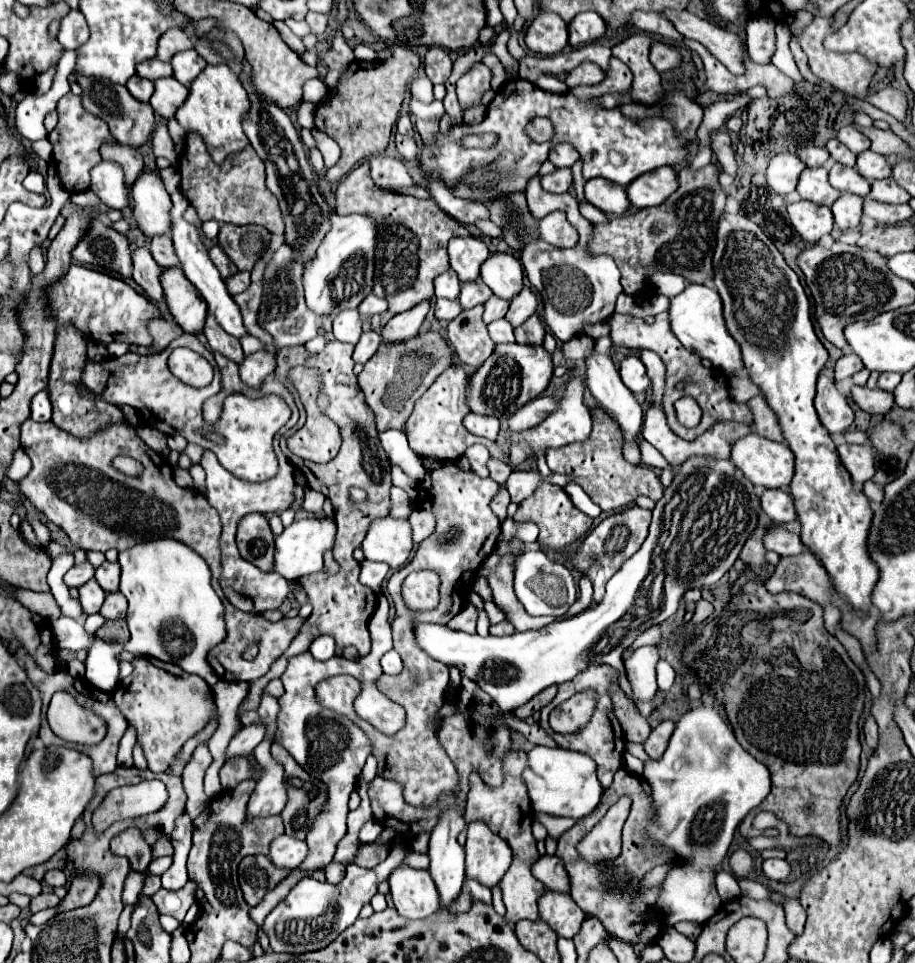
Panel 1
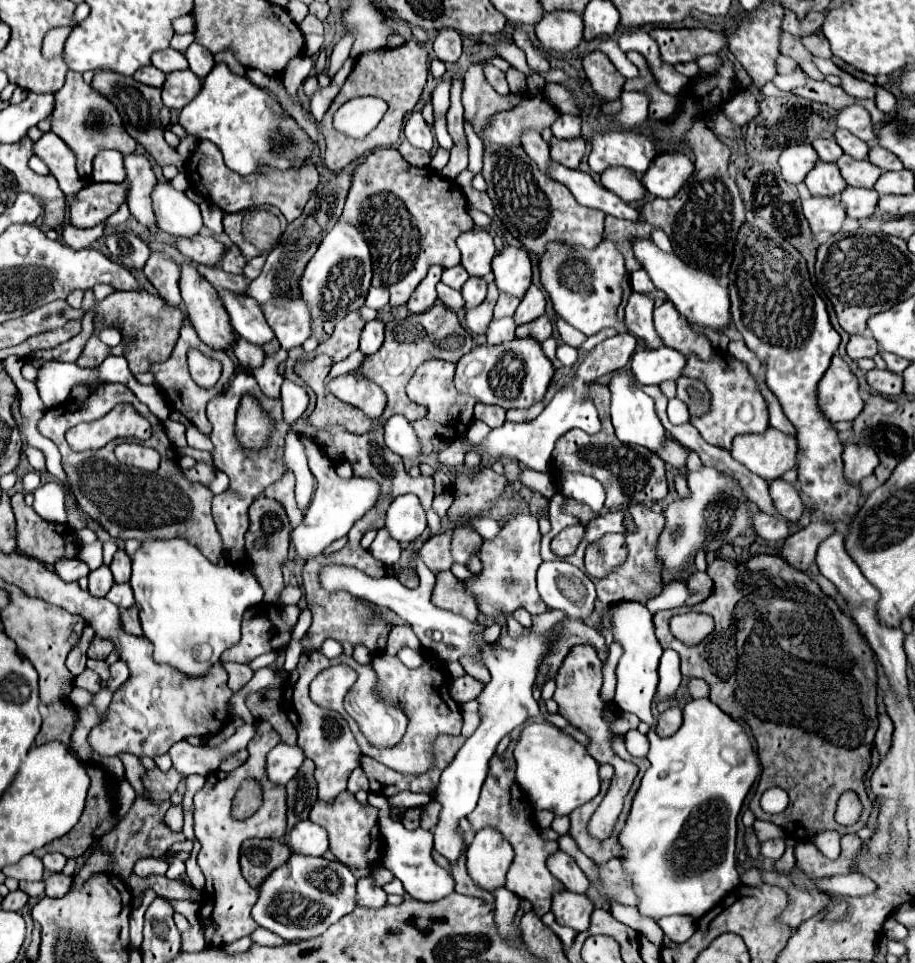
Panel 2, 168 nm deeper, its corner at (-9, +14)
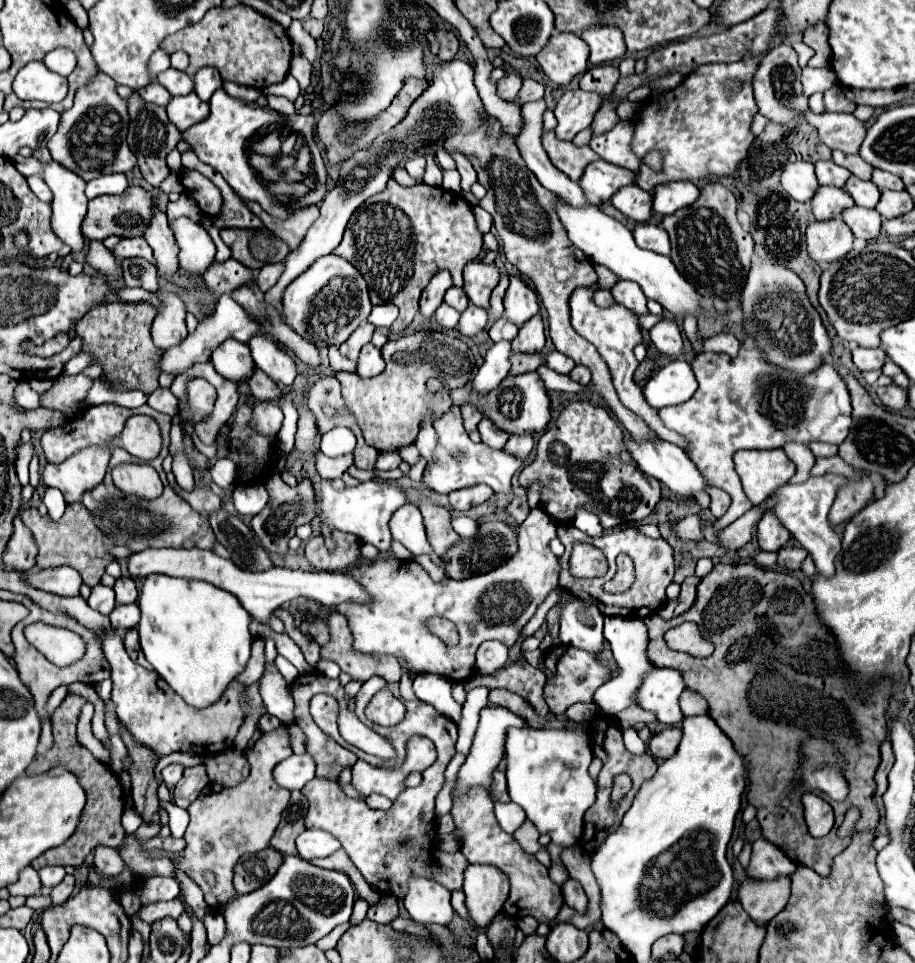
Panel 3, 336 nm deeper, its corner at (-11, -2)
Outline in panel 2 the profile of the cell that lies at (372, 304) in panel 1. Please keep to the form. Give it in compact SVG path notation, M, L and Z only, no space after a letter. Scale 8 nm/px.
M369 288L365 304L373 310L381 310L389 304L389 290L387 288Z

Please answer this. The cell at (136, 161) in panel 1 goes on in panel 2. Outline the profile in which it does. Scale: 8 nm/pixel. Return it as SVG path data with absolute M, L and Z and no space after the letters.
M125 154L125 184L127 184L127 204L131 214L141 224L155 224L153 208L151 208L151 192L157 184L151 162L143 154Z

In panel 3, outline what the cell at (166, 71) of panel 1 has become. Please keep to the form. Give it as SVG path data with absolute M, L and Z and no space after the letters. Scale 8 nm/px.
M173 68L159 74L159 84L163 84L173 96L185 96L193 92L193 80L185 72Z

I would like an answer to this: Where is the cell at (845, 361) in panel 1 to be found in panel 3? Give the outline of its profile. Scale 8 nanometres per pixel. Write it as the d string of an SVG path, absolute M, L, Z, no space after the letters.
M853 348L853 362L861 372L881 370L887 354L881 348Z

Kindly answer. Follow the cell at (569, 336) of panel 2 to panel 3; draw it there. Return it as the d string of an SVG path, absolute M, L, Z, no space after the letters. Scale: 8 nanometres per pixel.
M479 128L477 132L473 134L453 134L451 138L445 140L443 148L447 154L463 154L467 156L471 162L473 162L473 168L479 176L479 182L487 188L487 212L493 216L493 226L499 234L499 238L503 240L503 250L505 250L505 256L507 260L519 268L519 272L523 276L527 276L533 284L535 284L535 290L543 302L543 306L547 308L547 314L549 314L549 332L551 332L551 338L553 338L553 344L555 348L573 358L575 364L583 364L591 370L591 384L593 388L597 390L597 394L603 398L605 406L617 416L617 420L625 426L625 430L635 438L635 440L661 440L659 436L655 436L655 432L651 432L651 428L647 428L647 424L643 424L643 420L639 420L639 416L635 416L635 412L631 412L629 408L623 408L617 392L615 392L615 386L611 382L611 374L609 374L609 368L607 364L603 362L603 358L599 356L599 352L595 350L595 346L591 346L583 336L579 336L573 326L571 326L571 314L569 314L569 296L573 292L573 288L579 288L579 286L591 286L597 282L597 274L593 270L593 264L591 260L587 260L587 256L575 248L571 244L571 240L567 238L567 232L559 220L559 216L555 214L555 196L551 192L547 192L539 180L533 176L533 172L525 166L513 138L503 138L503 140L493 140L487 136L485 132L487 128Z

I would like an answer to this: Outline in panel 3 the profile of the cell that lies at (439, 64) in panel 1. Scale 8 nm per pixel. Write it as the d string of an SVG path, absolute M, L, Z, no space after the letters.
M435 30L435 38L439 40L439 62L449 62L455 58L459 50L459 38L453 30Z

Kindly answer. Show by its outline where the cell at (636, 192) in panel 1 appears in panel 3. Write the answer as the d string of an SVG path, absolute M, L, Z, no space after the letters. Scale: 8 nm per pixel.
M693 182L659 184L653 194L653 208L659 214L673 214L679 208L691 206L699 198L699 188Z

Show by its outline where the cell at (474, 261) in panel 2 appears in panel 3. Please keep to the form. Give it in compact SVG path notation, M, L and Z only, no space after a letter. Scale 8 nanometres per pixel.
M475 260L471 264L465 266L463 270L463 278L465 278L465 294L469 296L469 300L479 306L489 310L489 296L491 290L497 286L499 282L499 270L495 264L487 266L481 260Z

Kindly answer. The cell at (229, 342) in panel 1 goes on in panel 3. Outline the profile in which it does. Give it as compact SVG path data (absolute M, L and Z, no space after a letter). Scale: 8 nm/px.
M259 368L255 370L253 378L249 380L249 388L251 388L251 394L261 402L279 400L283 396L283 392L277 388L277 384L271 378L267 378L267 374L261 372Z

